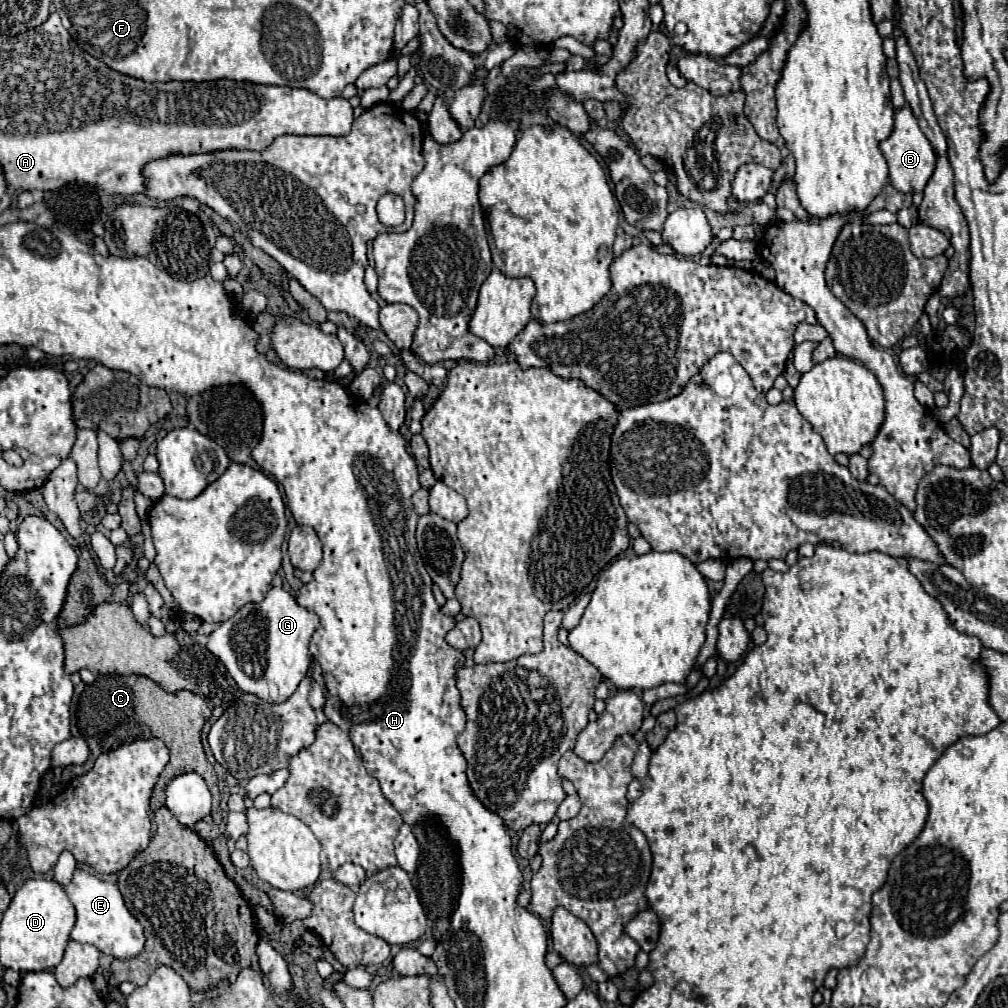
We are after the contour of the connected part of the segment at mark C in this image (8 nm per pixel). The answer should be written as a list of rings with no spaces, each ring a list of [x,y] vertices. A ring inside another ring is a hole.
[[[97,676],[93,684],[89,684],[83,694],[79,696],[77,704],[77,726],[87,740],[91,748],[91,758],[87,764],[83,764],[83,772],[93,766],[97,756],[105,750],[115,750],[125,742],[131,742],[135,738],[161,738],[165,746],[169,748],[169,762],[167,762],[167,772],[161,772],[159,782],[153,788],[151,794],[151,806],[153,810],[161,808],[165,804],[165,786],[169,780],[177,774],[185,772],[197,772],[205,778],[213,802],[211,816],[219,824],[221,822],[221,810],[219,810],[219,788],[217,788],[217,774],[213,766],[207,762],[207,756],[201,746],[201,728],[205,724],[205,714],[211,712],[207,702],[189,692],[189,690],[179,690],[175,694],[161,690],[153,680],[145,676]]]

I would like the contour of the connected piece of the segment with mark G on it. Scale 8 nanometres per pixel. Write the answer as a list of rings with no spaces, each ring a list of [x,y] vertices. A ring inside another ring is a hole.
[[[271,588],[263,602],[251,602],[243,606],[235,616],[221,622],[219,628],[209,634],[207,650],[225,664],[227,672],[243,692],[251,692],[267,702],[285,702],[309,670],[309,640],[317,626],[319,616],[297,604],[291,592],[287,592],[285,588]],[[263,632],[267,632],[265,656]]]

